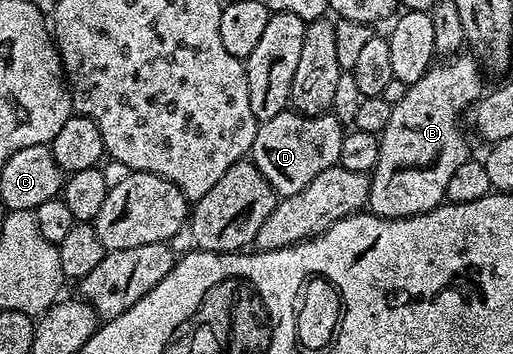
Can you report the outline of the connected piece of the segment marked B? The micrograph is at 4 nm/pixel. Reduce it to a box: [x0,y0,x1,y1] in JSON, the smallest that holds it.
[366,55,484,220]

